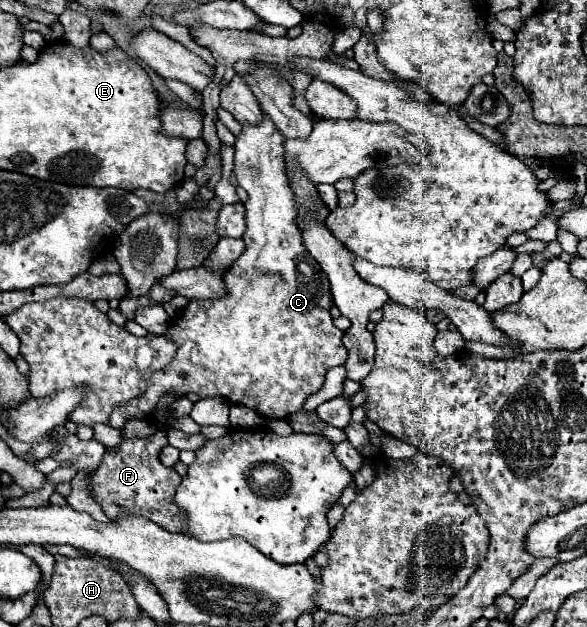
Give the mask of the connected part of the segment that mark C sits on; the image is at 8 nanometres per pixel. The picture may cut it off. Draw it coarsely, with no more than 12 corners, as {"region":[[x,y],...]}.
{"region":[[265,117],[235,143],[245,253],[173,297],[159,397],[297,413],[347,361]]}

